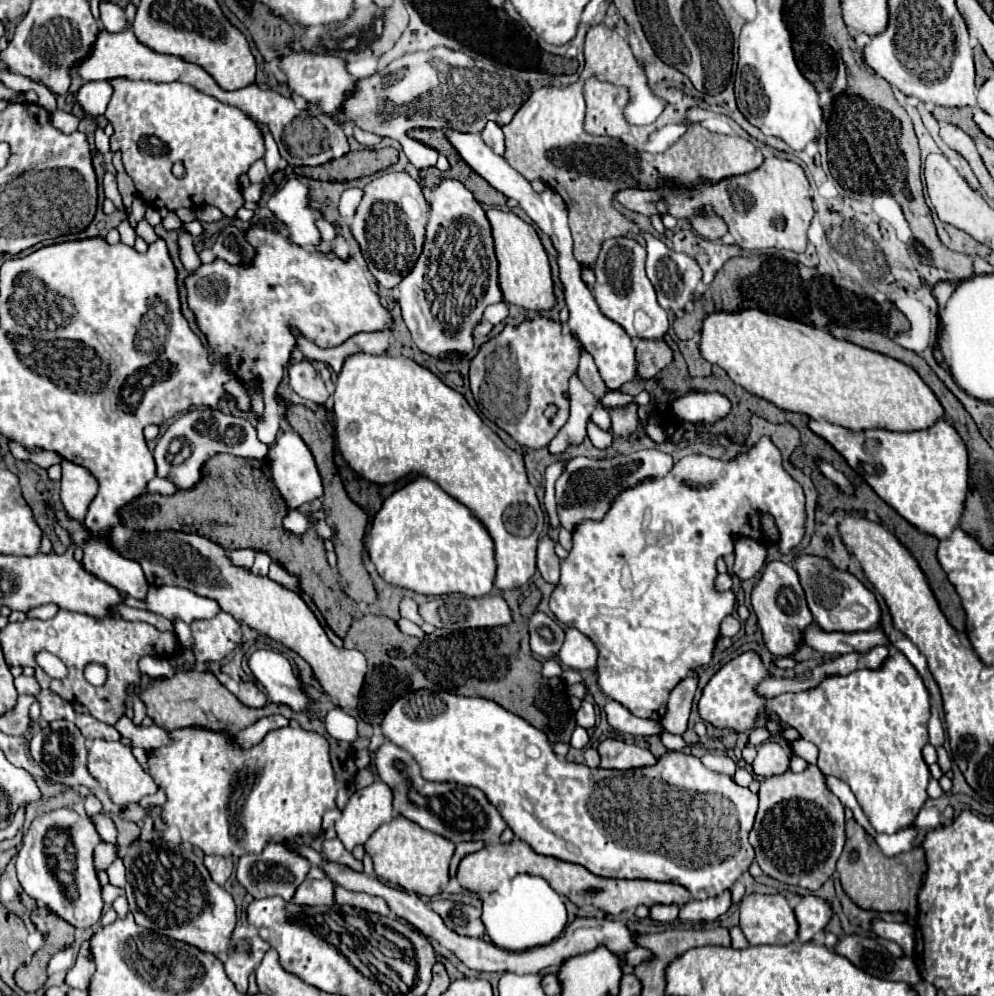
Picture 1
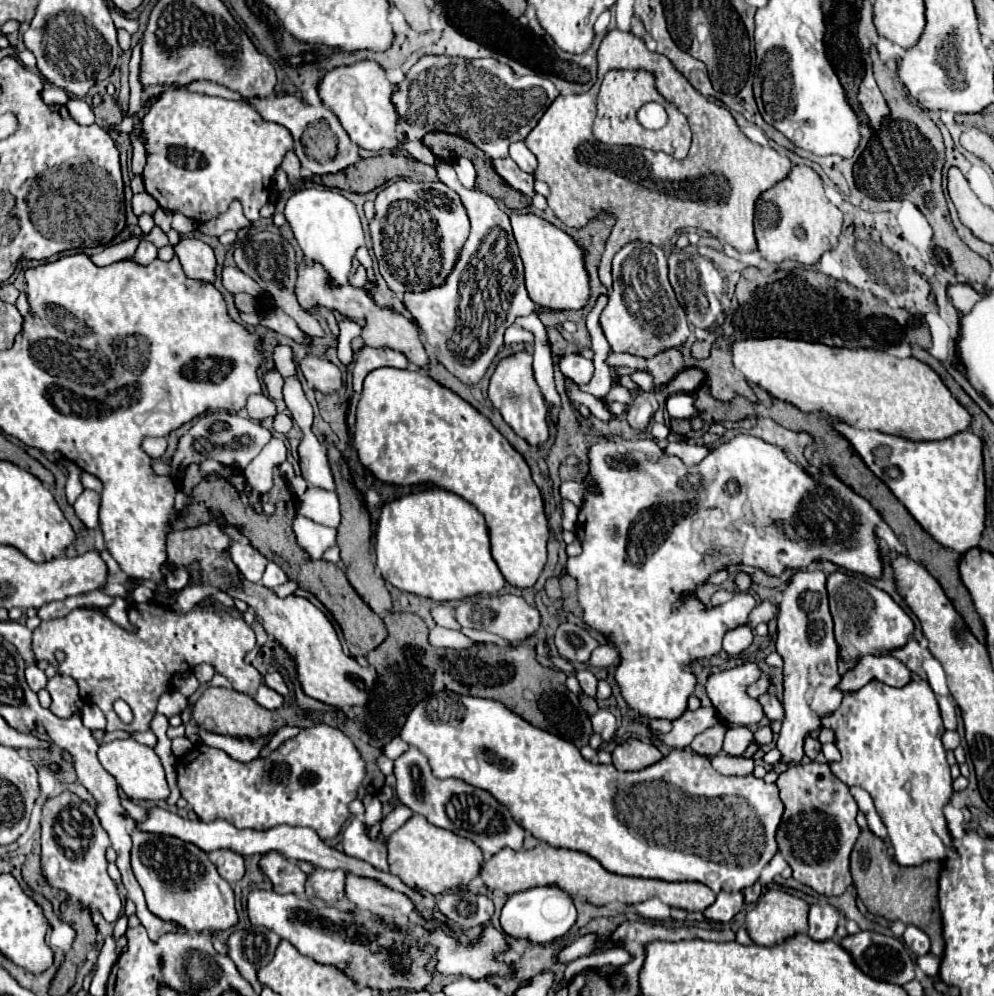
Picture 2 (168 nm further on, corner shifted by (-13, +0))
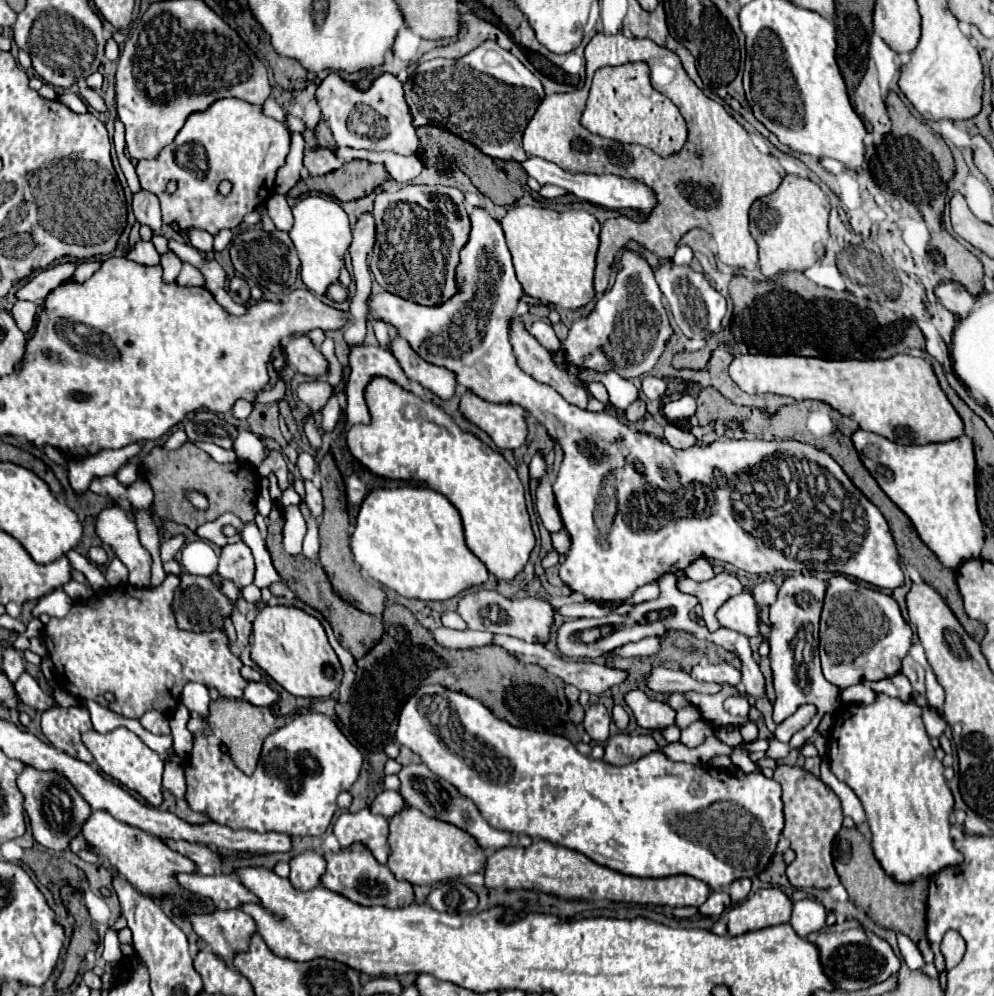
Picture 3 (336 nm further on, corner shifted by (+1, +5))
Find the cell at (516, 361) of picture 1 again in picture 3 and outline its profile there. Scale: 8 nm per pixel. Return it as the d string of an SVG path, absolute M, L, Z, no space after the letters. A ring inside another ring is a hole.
M464 392L460 412L466 420L484 430L500 450L516 450L526 440L528 428L522 406L492 404L474 392Z

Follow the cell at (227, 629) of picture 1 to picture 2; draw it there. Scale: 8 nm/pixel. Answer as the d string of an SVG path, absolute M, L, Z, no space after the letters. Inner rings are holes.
M148 601L148 603L142 603L142 605L130 605L128 607L128 619L134 625L134 631L122 629L120 625L112 623L102 613L90 611L90 609L74 609L66 617L42 621L32 633L34 659L36 661L48 661L48 665L56 667L56 671L60 675L72 677L80 687L82 701L84 703L94 703L104 711L104 715L108 719L106 731L116 731L116 729L148 731L150 729L150 721L152 721L152 717L156 713L158 697L162 693L166 693L168 689L172 689L170 677L174 675L174 671L180 671L180 673L192 671L198 663L210 663L216 669L216 673L226 675L228 681L232 683L232 689L236 689L240 693L254 695L258 691L258 687L262 683L262 677L252 665L248 665L244 661L246 653L254 649L256 637L254 637L252 627L244 621L242 615L232 613L232 611L224 611L220 615L218 611L214 611L212 607L206 607L206 605L196 605L194 611L186 613L186 615L178 615L166 605L156 605L156 603ZM56 649L66 653L66 661L62 661L62 663L56 661L56 657L54 657ZM116 699L124 699L130 705L130 709L134 711L134 721L130 725L122 723L118 719L118 715L114 713L112 703Z

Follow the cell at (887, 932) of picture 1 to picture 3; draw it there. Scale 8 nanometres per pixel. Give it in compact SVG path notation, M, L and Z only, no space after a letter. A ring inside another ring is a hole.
M898 934L898 948L900 948L900 956L904 958L904 962L908 964L910 970L920 970L924 966L924 958L918 950L918 946L904 934Z

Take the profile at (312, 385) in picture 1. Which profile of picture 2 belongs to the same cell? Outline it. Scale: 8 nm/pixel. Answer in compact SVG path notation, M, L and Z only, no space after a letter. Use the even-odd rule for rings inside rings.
M308 355L300 363L300 371L304 373L306 381L312 383L314 389L320 393L332 393L342 387L340 369L330 361L322 361L322 359L316 359L314 355Z

